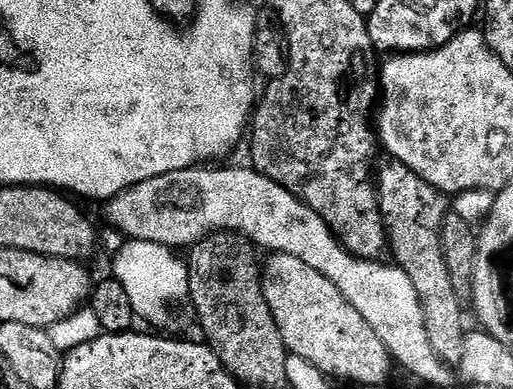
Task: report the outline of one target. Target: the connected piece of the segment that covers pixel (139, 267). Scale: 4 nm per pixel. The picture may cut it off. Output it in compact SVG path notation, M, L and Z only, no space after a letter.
M129 240L128 245L124 245L116 253L116 262L113 263L114 280L122 283L126 287L126 295L130 295L130 303L134 307L137 318L141 322L149 321L152 325L157 325L157 330L164 331L172 321L172 312L175 311L176 305L185 304L189 300L188 295L188 266L182 260L179 261L177 254L166 248L165 245L158 243L146 243L145 241Z

